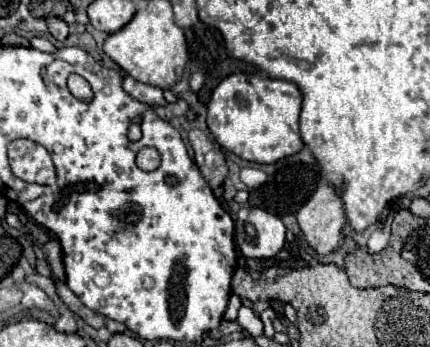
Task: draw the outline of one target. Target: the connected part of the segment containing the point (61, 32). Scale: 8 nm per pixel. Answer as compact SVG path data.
M48 17L48 29L50 29L52 37L58 41L64 41L68 37L68 25L60 17Z

